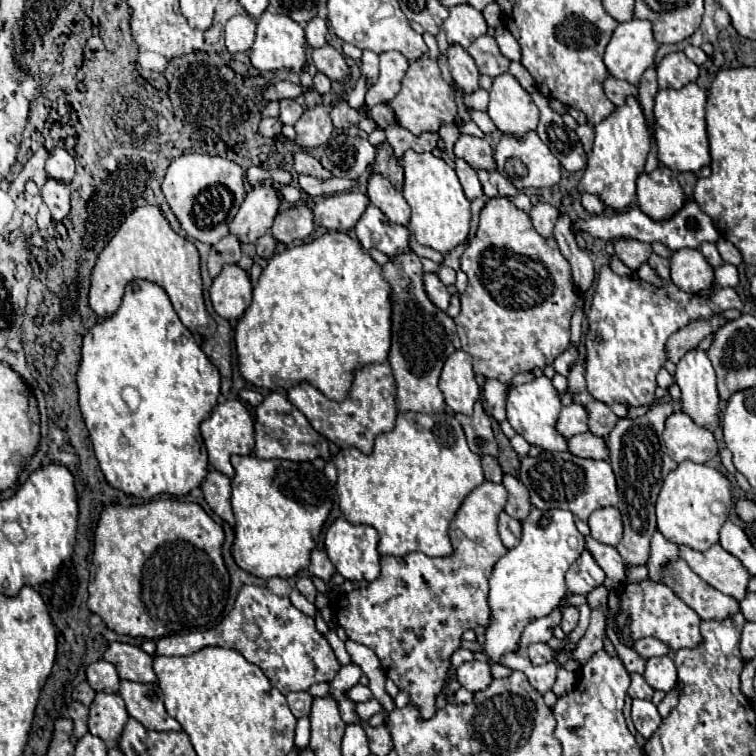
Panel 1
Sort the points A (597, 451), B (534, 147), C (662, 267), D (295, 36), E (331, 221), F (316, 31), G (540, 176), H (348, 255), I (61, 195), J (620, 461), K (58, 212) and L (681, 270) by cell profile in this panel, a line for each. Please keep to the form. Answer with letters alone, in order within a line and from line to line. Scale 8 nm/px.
A
B G
C
D
E
F
H
I K
J
L

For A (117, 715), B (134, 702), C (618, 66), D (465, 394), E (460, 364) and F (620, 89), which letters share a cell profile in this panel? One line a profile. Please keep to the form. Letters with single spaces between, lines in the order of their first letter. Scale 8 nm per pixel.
A
B
C
D E
F

